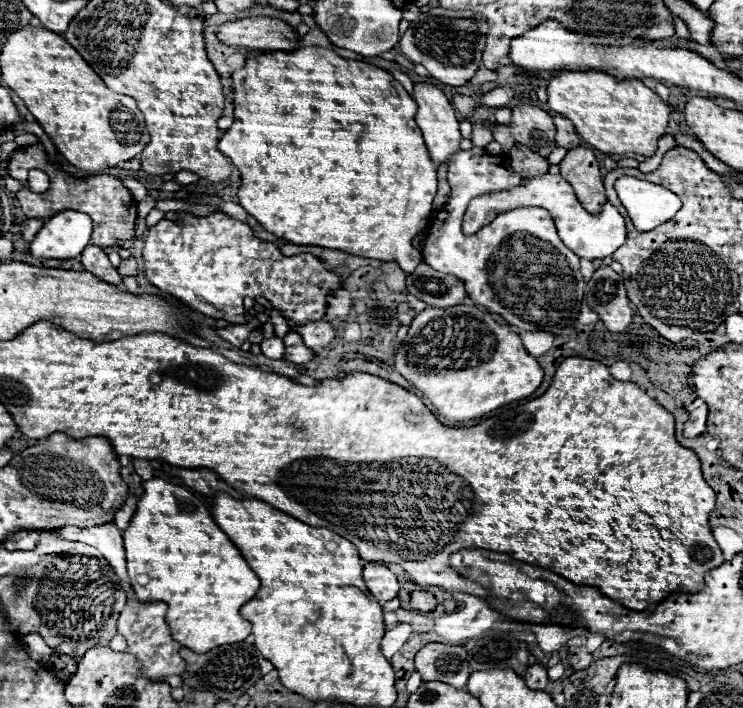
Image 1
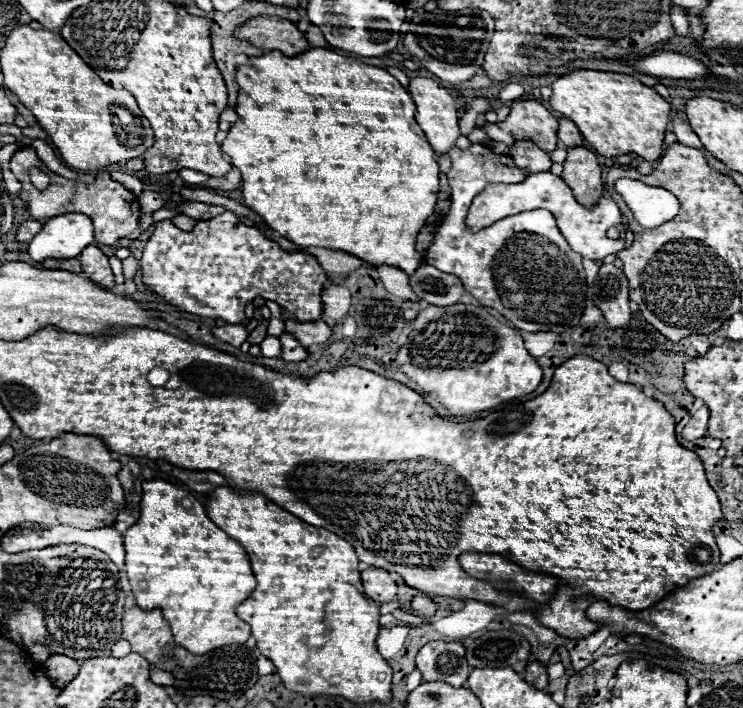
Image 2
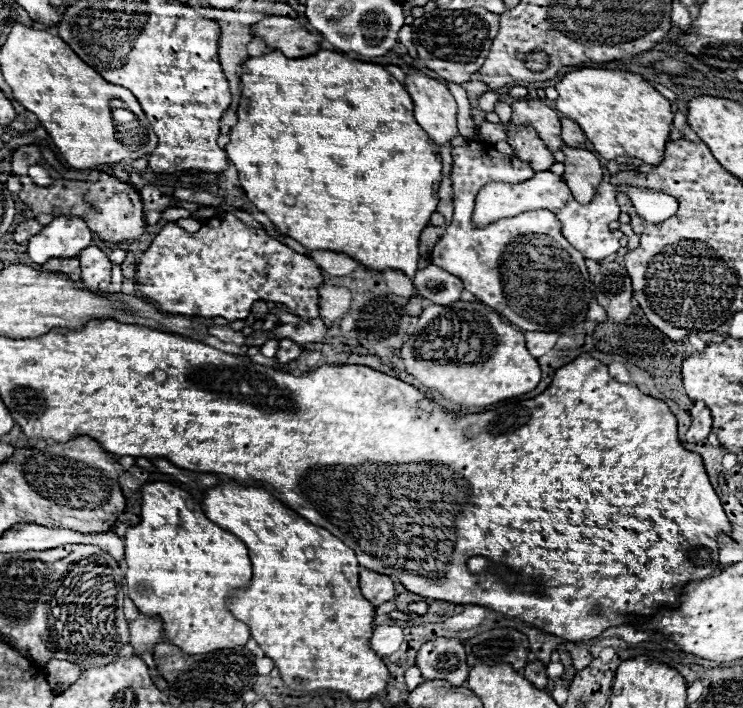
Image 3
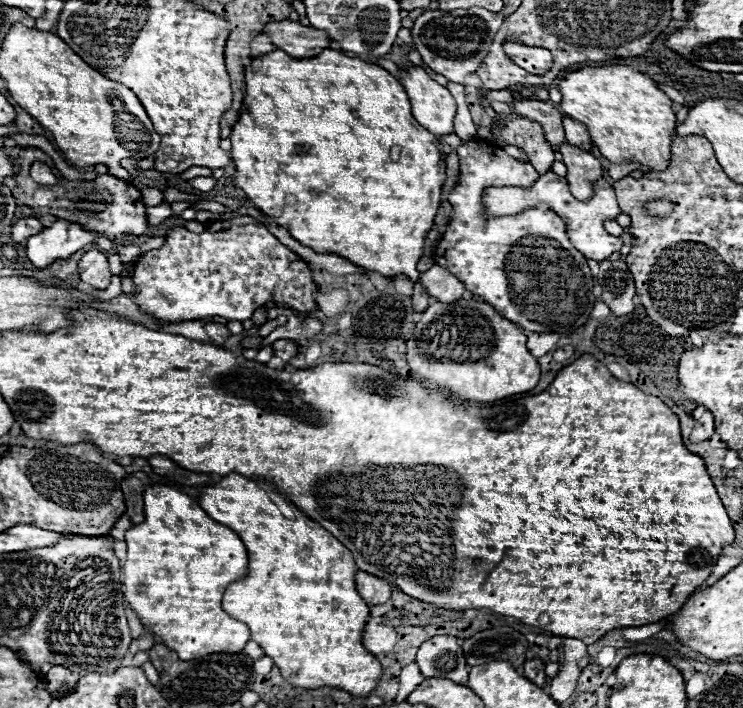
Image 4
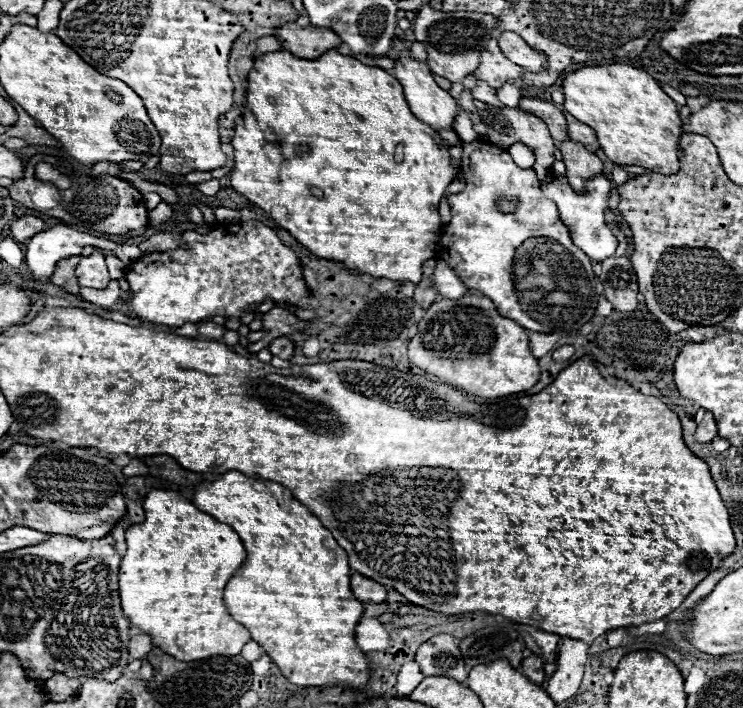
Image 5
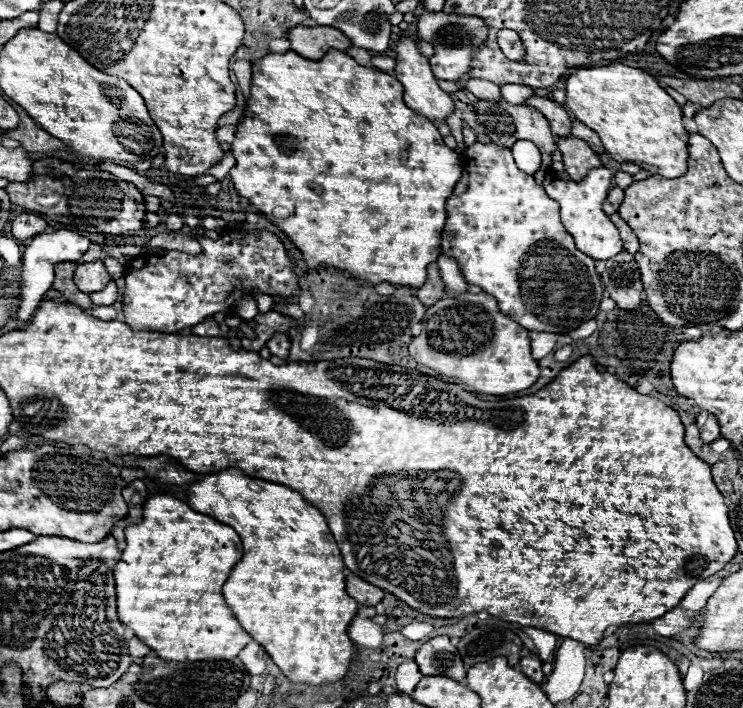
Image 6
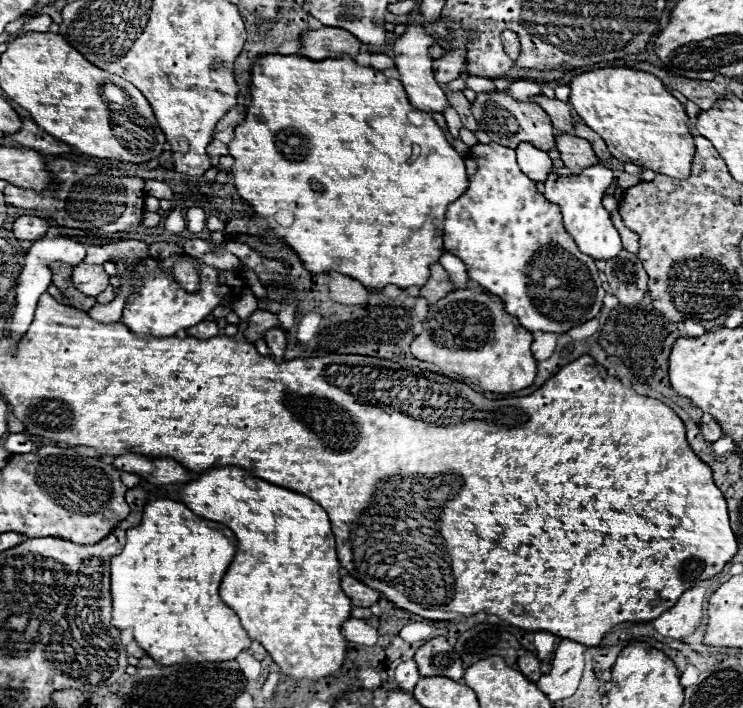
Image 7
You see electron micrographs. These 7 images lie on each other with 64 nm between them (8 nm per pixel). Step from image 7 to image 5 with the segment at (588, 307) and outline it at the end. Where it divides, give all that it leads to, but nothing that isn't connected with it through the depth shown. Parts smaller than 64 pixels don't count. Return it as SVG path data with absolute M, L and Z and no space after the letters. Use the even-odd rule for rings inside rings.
M480 140L464 144L460 170L466 176L466 188L464 192L448 194L446 198L452 210L452 220L444 226L444 232L440 236L438 258L448 262L468 288L474 288L488 296L504 318L518 322L526 330L544 334L568 334L590 322L600 298L596 292L598 280L596 274L592 274L592 260L572 244L570 232L562 224L556 204L542 196L536 172L518 168L512 162L508 150ZM502 198L518 200L516 208L512 212L498 210L498 200ZM530 238L552 238L552 248L530 248L530 264L516 264L516 252Z

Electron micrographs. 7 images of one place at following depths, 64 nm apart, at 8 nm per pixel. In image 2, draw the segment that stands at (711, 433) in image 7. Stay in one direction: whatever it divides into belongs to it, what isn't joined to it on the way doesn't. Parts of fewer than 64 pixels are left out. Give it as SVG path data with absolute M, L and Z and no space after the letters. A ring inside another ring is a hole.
M702 406L696 414L692 414L690 422L686 424L682 436L686 440L698 440L698 438L706 438L708 436L708 408Z

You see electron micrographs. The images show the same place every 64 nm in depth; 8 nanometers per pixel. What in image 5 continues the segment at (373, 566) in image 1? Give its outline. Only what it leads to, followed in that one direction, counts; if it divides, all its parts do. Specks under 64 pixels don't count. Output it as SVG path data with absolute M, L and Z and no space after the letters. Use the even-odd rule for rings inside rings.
M356 572L350 576L350 588L352 588L352 594L364 604L380 604L386 600L384 586L380 586L374 580L366 580L364 576L356 576Z

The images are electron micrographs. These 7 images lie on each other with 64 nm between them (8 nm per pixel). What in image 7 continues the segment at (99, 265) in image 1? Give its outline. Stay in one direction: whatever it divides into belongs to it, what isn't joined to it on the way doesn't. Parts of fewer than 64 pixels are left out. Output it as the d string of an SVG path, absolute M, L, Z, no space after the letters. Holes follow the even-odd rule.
M78 264L72 270L72 282L74 286L86 294L86 296L98 296L100 292L106 290L108 286L108 274L104 272L102 266L96 264Z

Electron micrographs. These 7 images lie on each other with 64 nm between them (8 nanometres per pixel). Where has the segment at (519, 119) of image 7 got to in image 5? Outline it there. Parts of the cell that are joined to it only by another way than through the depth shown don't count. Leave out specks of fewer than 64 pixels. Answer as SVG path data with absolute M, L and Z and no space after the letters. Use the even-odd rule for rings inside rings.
M486 104L486 110L482 110L482 120L484 124L488 126L488 140L496 146L510 146L514 142L524 142L526 146L530 146L536 154L536 160L538 164L534 164L534 170L536 170L536 176L542 180L542 176L546 176L546 172L552 168L554 164L554 140L546 128L546 124L542 124L542 120L538 120L538 116L530 116L530 112L518 112L516 108L494 108L490 104Z

